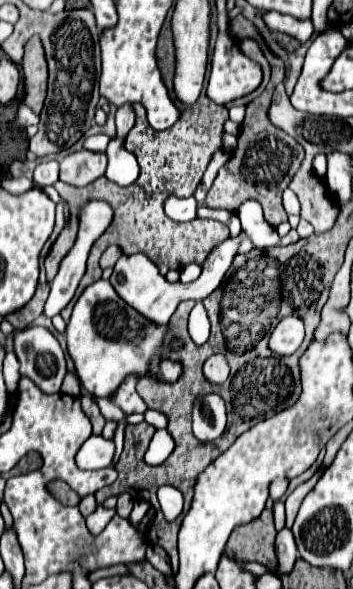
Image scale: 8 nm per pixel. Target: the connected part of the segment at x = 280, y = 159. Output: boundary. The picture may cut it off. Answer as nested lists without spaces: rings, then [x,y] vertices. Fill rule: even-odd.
[[[277,63],[275,73],[271,75],[271,81],[269,81],[267,89],[255,101],[251,101],[247,105],[247,115],[245,115],[245,121],[241,125],[237,151],[233,153],[231,163],[223,171],[219,171],[213,187],[209,189],[207,199],[205,199],[207,207],[223,207],[223,209],[229,209],[229,211],[237,211],[237,207],[245,199],[253,197],[263,205],[263,213],[265,213],[265,219],[267,219],[269,225],[277,227],[279,223],[287,221],[287,213],[281,205],[281,193],[289,185],[293,175],[297,173],[297,169],[299,169],[299,165],[305,157],[305,151],[299,143],[295,145],[295,139],[291,139],[281,129],[273,127],[273,123],[267,117],[275,85],[281,83],[283,79],[285,79],[285,63]]]

